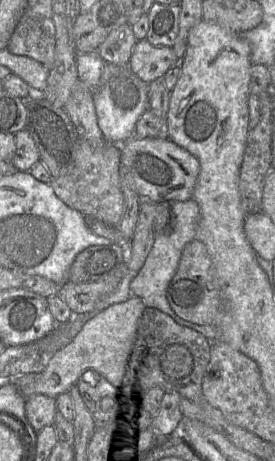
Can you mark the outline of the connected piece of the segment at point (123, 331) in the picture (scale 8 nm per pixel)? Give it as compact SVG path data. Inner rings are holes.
M131 295L125 301L113 303L101 310L84 324L82 329L69 344L46 357L46 366L42 373L40 373L40 378L38 380L17 389L19 389L20 393L25 398L36 394L43 394L56 398L62 393L68 393L70 388L76 385L78 378L84 371L93 370L99 373L112 389L125 392L129 382L129 351L136 333L138 320L145 308L146 306L141 298Z

